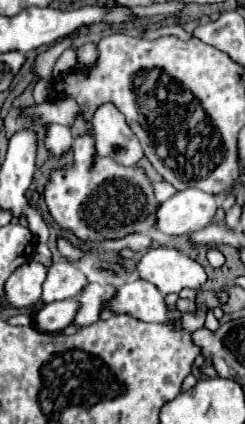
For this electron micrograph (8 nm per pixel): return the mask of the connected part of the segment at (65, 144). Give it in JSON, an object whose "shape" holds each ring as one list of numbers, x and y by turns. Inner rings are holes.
{"shape":[[50,125,48,127,48,133,46,133,46,139,44,139,46,147,50,149,50,153,54,153,56,157,62,157,64,151,72,145,72,135,70,135,70,129,64,127,64,125]]}

